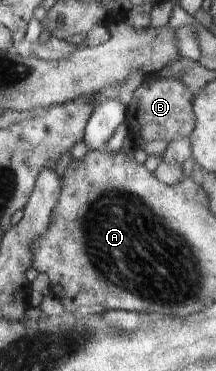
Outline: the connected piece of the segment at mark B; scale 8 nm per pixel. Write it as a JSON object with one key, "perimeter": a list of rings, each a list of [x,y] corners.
{"perimeter":[[[160,75],[146,77],[132,96],[132,104],[125,122],[128,124],[130,136],[140,136],[144,142],[152,140],[175,141],[188,137],[194,130],[196,119],[193,111],[194,96],[180,81],[164,79]]]}

